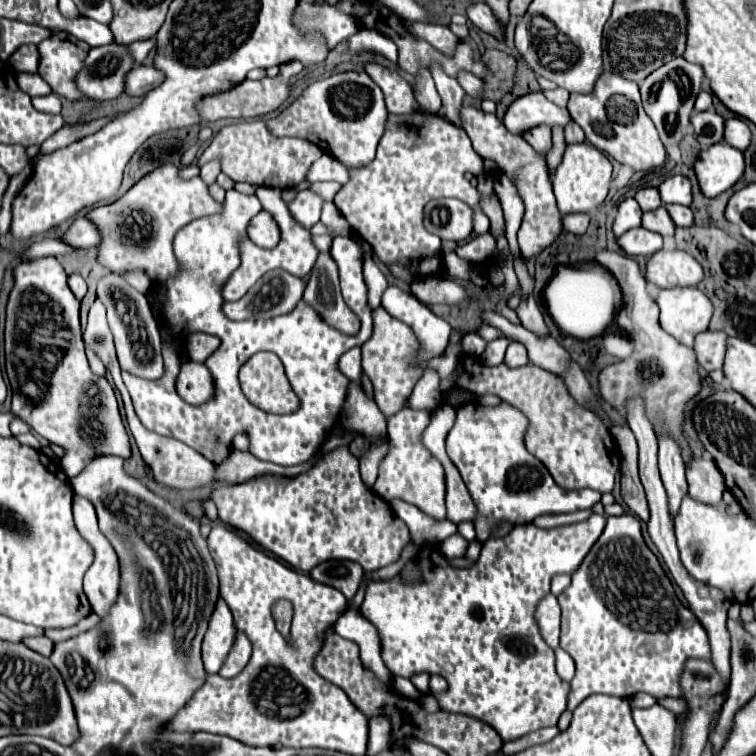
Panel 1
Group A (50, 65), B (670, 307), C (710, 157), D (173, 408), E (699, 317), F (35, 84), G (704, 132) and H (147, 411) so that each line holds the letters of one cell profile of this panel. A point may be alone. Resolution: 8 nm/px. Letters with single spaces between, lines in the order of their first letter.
A
B E
C
D H
F
G

